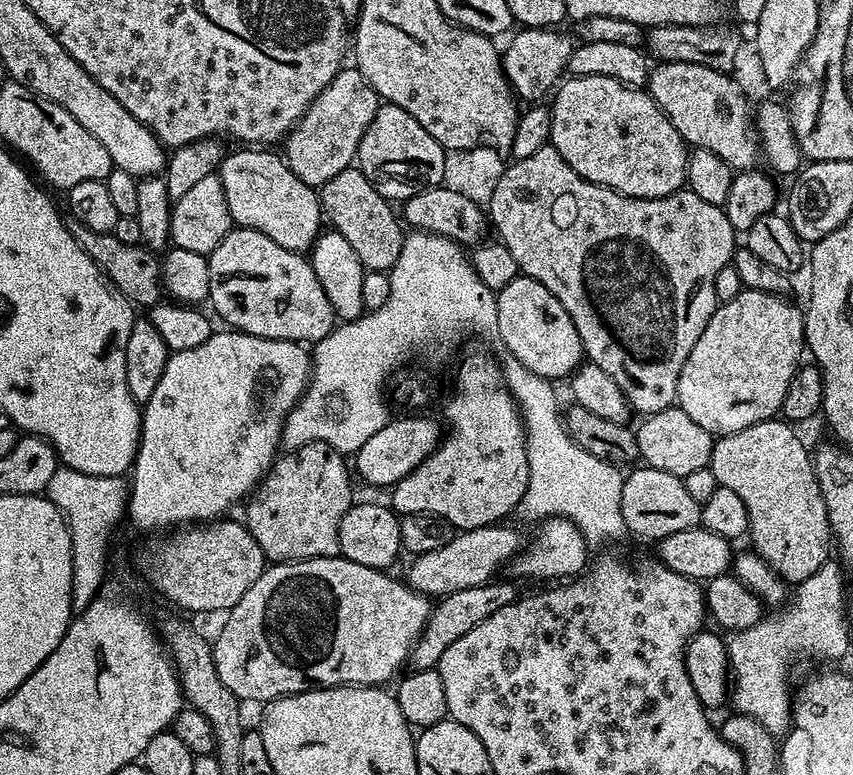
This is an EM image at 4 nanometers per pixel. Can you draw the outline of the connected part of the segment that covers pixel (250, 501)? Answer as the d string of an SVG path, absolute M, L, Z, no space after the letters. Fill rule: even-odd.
M310 442L304 444L296 452L277 455L271 468L256 485L255 492L247 497L248 533L258 542L265 557L272 562L291 562L293 560L313 560L319 556L340 555L338 542L338 526L342 526L342 518L346 510L352 507L353 473L343 455L326 446L326 442Z

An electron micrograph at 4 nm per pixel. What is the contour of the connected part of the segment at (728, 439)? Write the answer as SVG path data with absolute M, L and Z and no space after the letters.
M780 418L763 420L746 430L738 430L729 436L719 437L712 446L711 470L719 487L734 490L742 502L746 502L748 536L756 555L773 568L789 585L797 586L810 578L823 563L830 560L834 548L830 518L826 514L826 502L822 498L820 483L816 477L813 453L800 441L791 423Z

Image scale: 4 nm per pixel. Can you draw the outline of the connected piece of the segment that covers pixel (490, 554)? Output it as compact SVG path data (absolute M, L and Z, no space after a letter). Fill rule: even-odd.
M507 523L488 524L484 528L469 528L467 530L457 531L453 540L446 542L442 550L430 550L430 554L422 554L411 561L412 565L408 568L406 582L415 592L429 598L439 598L454 594L454 590L470 590L470 586L482 586L488 583L497 575L500 567L507 565L515 557L516 553L521 551L522 539L512 528L507 528Z

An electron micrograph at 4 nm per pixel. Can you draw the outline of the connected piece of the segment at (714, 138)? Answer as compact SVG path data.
M660 62L648 73L646 91L692 148L718 154L734 170L752 170L762 156L754 127L754 108L727 72L694 62Z

